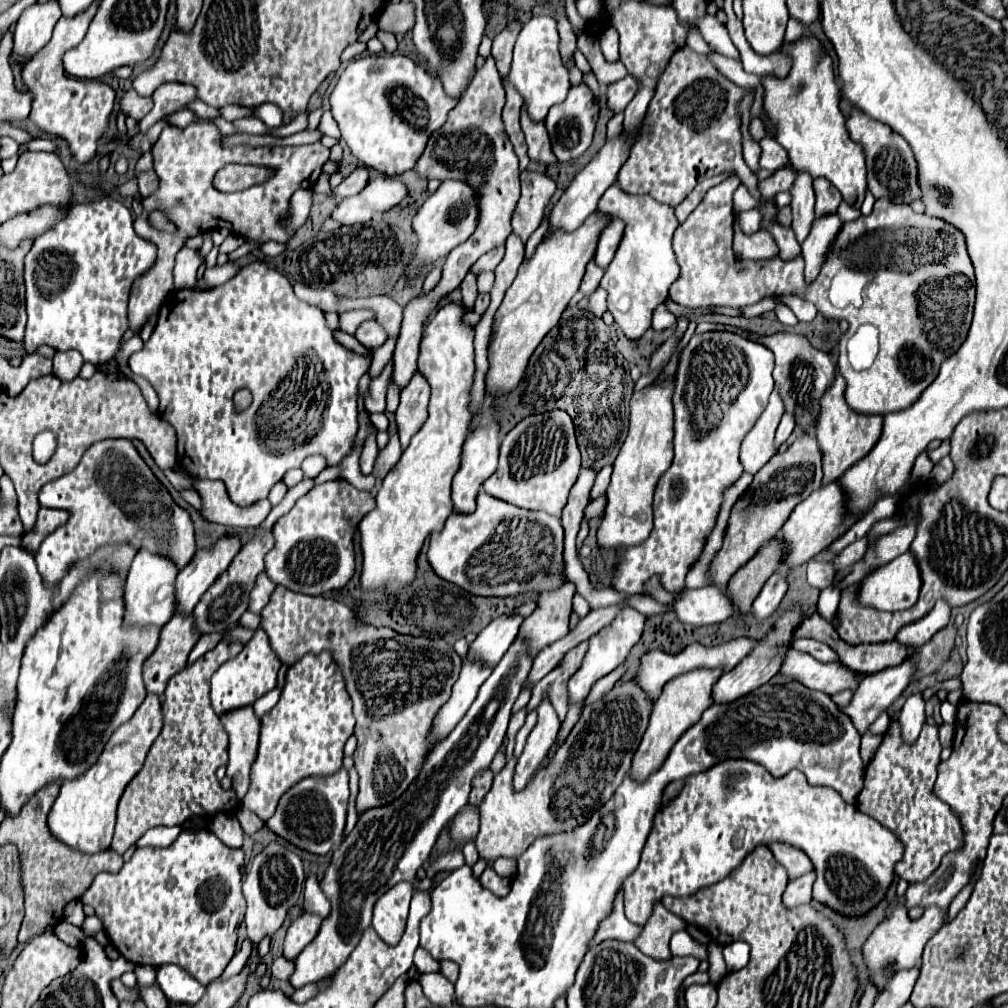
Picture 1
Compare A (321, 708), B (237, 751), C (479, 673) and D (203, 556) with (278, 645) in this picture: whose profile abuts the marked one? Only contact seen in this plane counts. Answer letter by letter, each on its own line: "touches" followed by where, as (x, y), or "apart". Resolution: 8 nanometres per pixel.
A: touches (342, 676)
B: apart
C: touches (442, 705)
D: apart

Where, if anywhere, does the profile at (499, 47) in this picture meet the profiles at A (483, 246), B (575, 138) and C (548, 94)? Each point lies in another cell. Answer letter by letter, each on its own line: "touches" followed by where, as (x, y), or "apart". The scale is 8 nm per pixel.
A: touches (496, 65)
B: apart
C: touches (512, 52)

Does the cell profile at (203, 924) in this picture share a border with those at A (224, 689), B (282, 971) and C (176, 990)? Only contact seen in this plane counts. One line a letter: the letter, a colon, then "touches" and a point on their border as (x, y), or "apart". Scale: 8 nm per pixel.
A: apart
B: apart
C: touches (185, 971)

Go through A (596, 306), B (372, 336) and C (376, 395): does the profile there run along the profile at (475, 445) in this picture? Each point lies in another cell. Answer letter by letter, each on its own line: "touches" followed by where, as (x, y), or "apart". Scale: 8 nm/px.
A: apart
B: apart
C: apart

